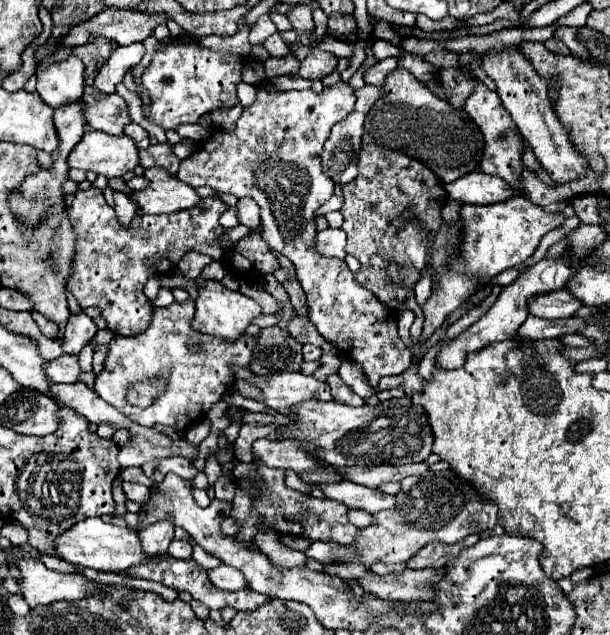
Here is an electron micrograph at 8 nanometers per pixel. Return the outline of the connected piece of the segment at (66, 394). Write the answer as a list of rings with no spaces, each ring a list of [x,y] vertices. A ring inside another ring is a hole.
[[[54,383],[54,391],[58,391],[58,403],[60,405],[70,405],[72,409],[76,409],[80,415],[84,415],[90,423],[112,423],[118,429],[126,429],[122,427],[122,423],[126,423],[126,419],[122,419],[122,415],[118,415],[118,411],[114,411],[114,407],[110,407],[104,399],[100,399],[86,383],[72,383],[72,385],[56,385]]]

